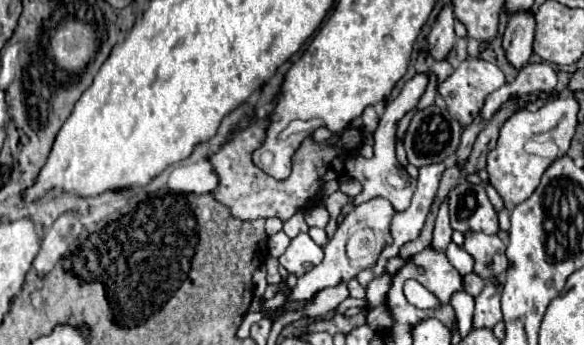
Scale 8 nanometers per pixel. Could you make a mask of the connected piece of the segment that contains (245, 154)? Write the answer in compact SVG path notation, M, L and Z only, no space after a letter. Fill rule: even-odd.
M267 119L249 123L249 127L233 133L221 145L221 149L211 155L211 163L219 175L219 187L213 191L213 197L221 201L223 205L227 205L235 217L245 219L245 221L257 219L257 217L263 217L263 219L279 217L281 221L287 221L295 211L307 209L311 205L313 197L319 193L325 181L339 179L345 171L343 163L347 159L347 153L343 149L335 149L329 143L317 145L313 143L313 139L305 139L293 157L293 171L289 179L277 181L269 177L259 167L255 167L251 161L253 149L257 149L265 139L267 125L269 125Z

